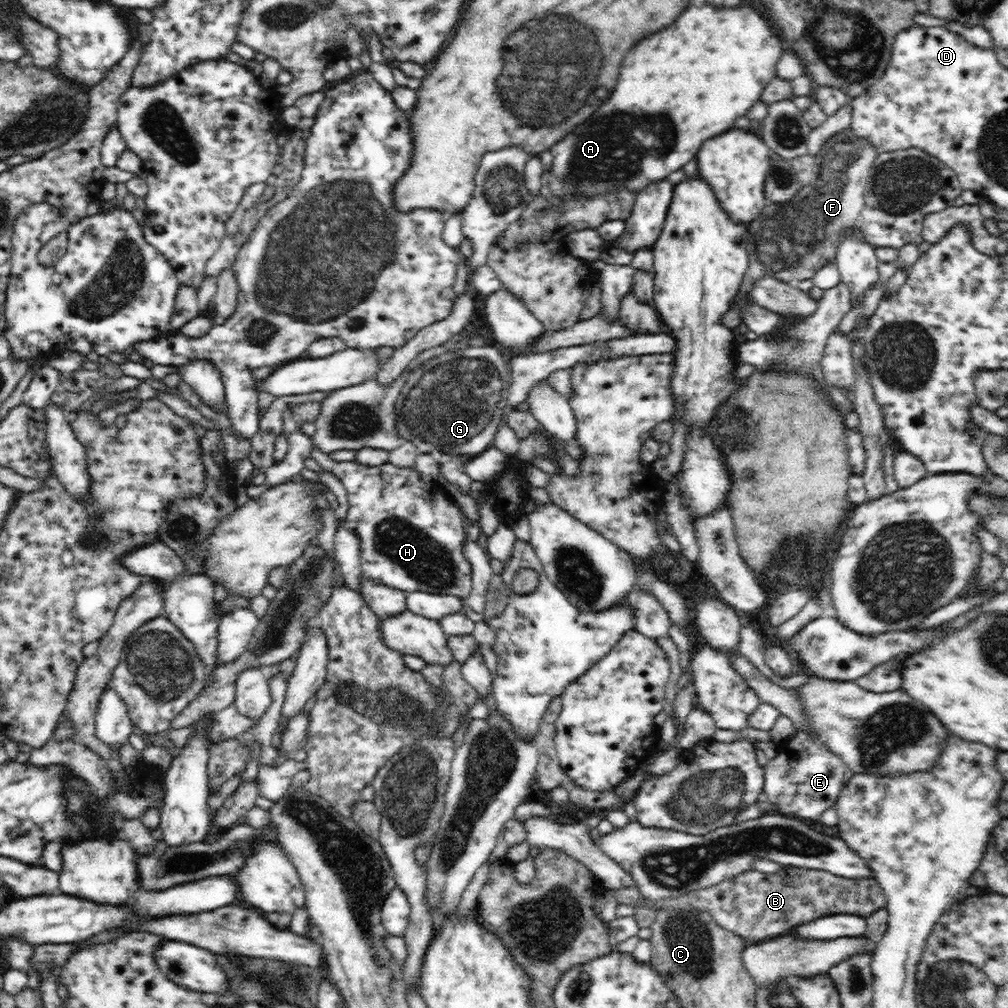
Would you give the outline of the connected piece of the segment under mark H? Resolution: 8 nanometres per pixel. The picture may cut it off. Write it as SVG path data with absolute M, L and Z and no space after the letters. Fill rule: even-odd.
M317 447L312 448L310 455L348 491L348 516L343 522L360 539L361 569L365 578L374 584L403 590L404 593L421 590L430 594L452 594L467 598L472 592L472 565L464 555L462 544L466 540L466 518L458 505L452 506L452 500L448 502L442 496L432 498L416 468L396 467L390 462L368 466L355 460L334 461Z

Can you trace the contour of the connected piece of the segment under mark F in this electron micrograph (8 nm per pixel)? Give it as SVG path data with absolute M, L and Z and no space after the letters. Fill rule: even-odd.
M851 127L842 130L840 134L836 134L824 143L824 147L818 152L816 158L818 159L819 177L812 186L802 188L791 200L768 204L753 222L748 223L747 248L750 262L739 291L743 300L747 298L749 302L754 301L750 298L751 289L765 275L780 282L796 285L799 281L813 279L816 272L819 271L818 268L822 268L824 264L835 262L836 244L840 240L844 240L842 232L846 228L858 226L856 221L865 206L865 193L869 188L870 171L877 156L878 151L874 144L870 144L864 139L858 139Z

